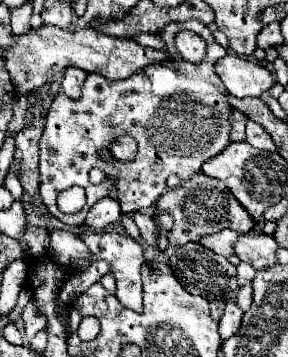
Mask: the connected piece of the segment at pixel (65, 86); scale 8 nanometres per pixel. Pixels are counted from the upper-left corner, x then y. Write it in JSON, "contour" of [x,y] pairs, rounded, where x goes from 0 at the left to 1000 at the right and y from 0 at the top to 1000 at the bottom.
{"contour":[[[229,190],[229,207],[222,207],[222,224],[215,224],[215,252],[229,269],[271,280],[271,269],[285,269],[285,235],[299,224],[299,202],[278,196],[278,190]]]}

